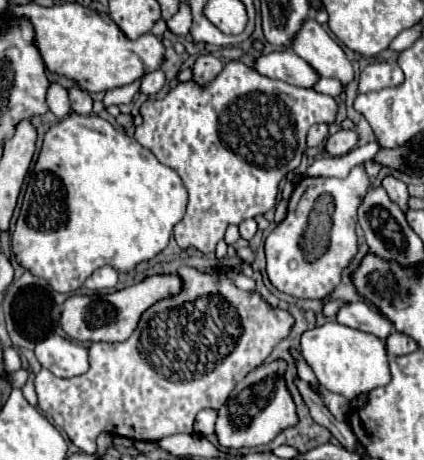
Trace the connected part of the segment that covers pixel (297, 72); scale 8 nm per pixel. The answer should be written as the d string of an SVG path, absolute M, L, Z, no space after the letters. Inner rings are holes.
M295 52L263 54L255 62L255 70L267 78L277 78L301 88L313 88L319 82L319 74Z

